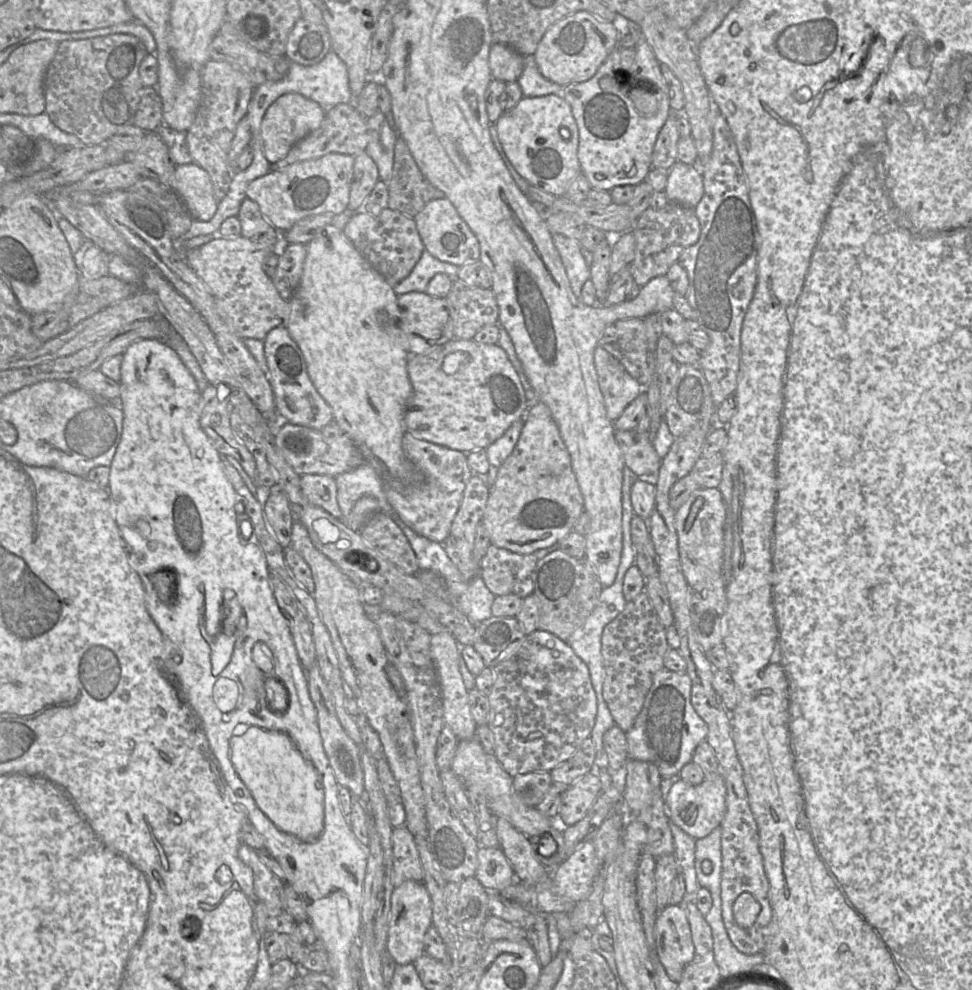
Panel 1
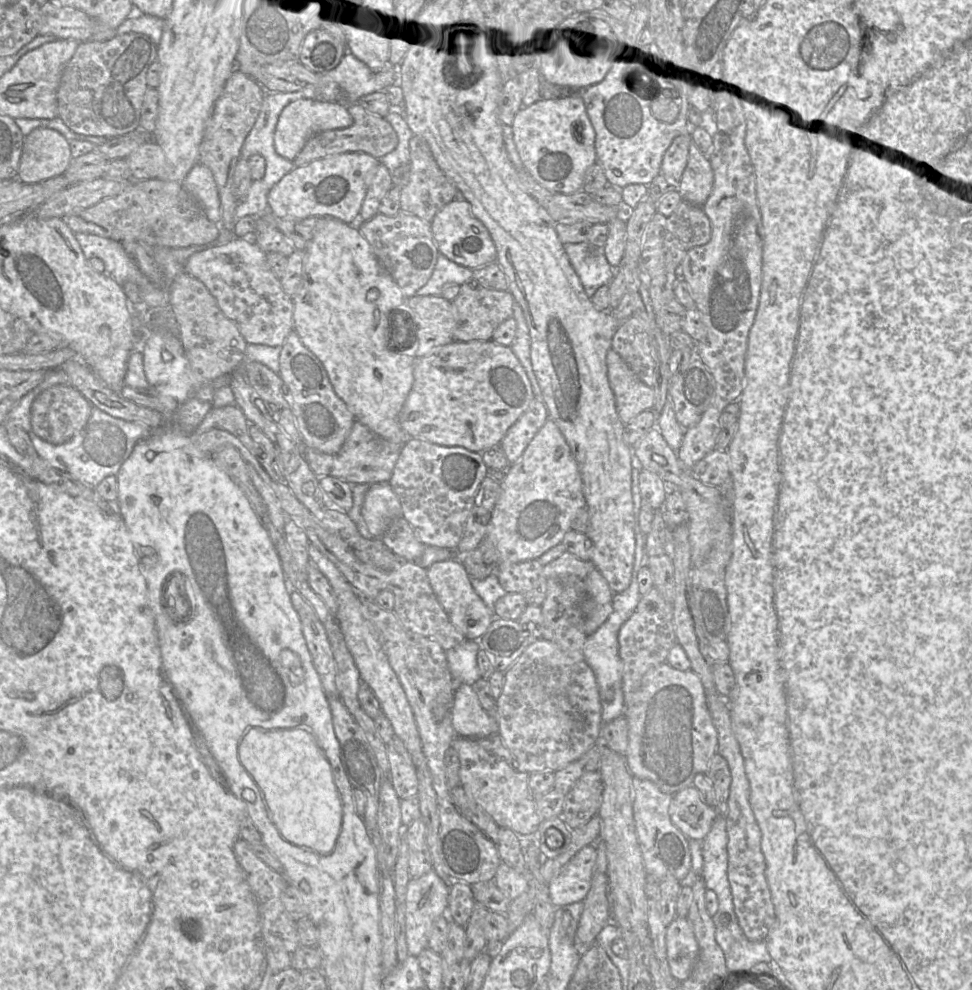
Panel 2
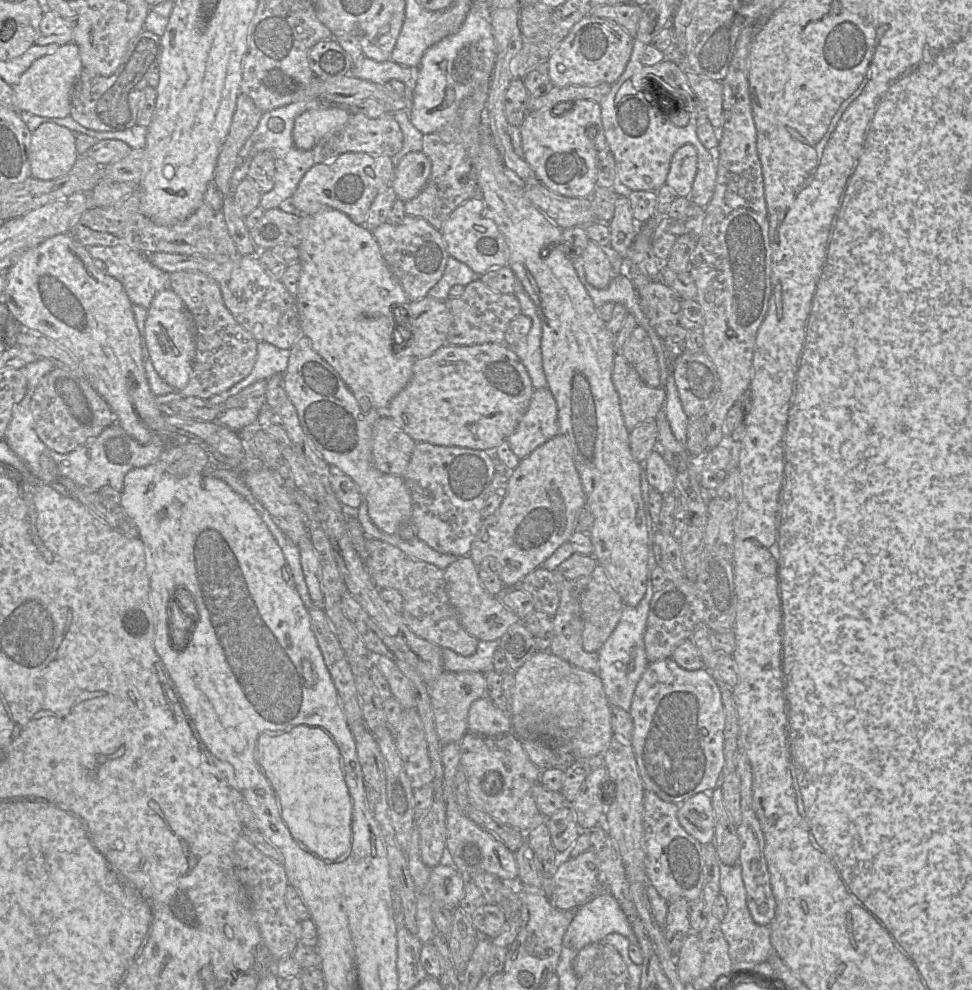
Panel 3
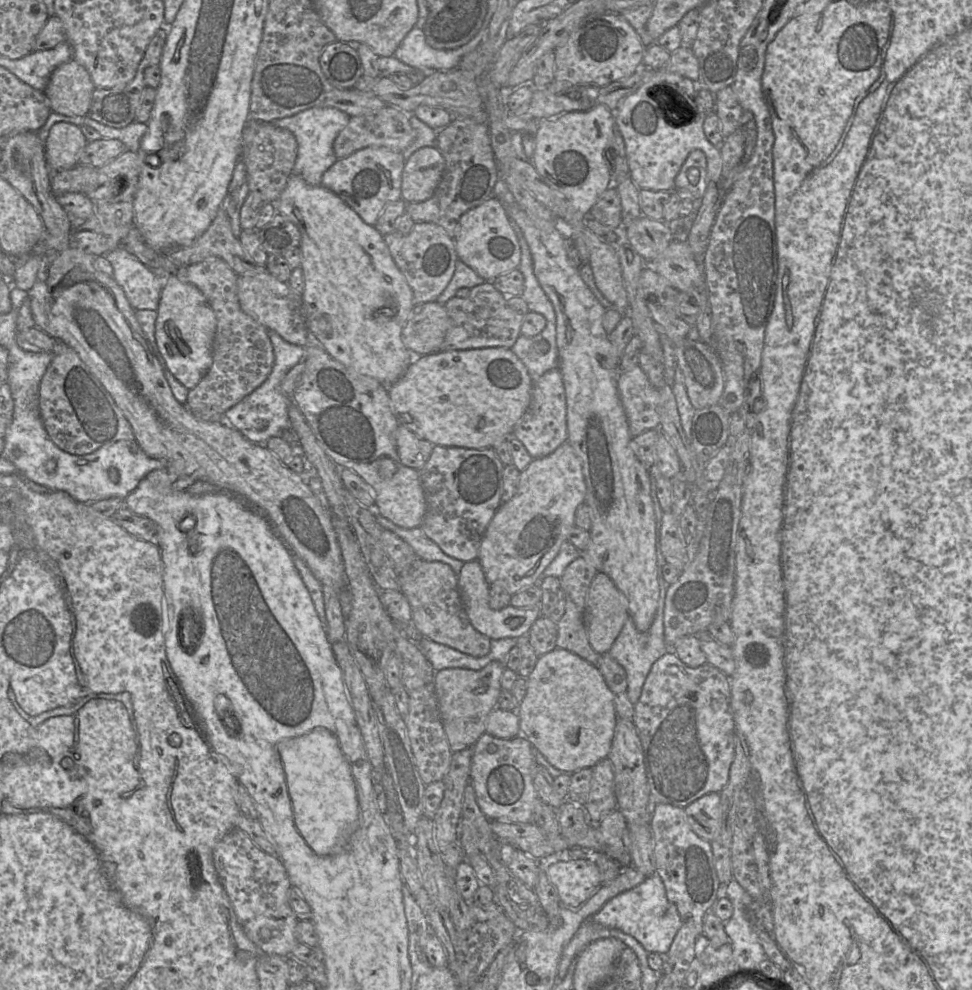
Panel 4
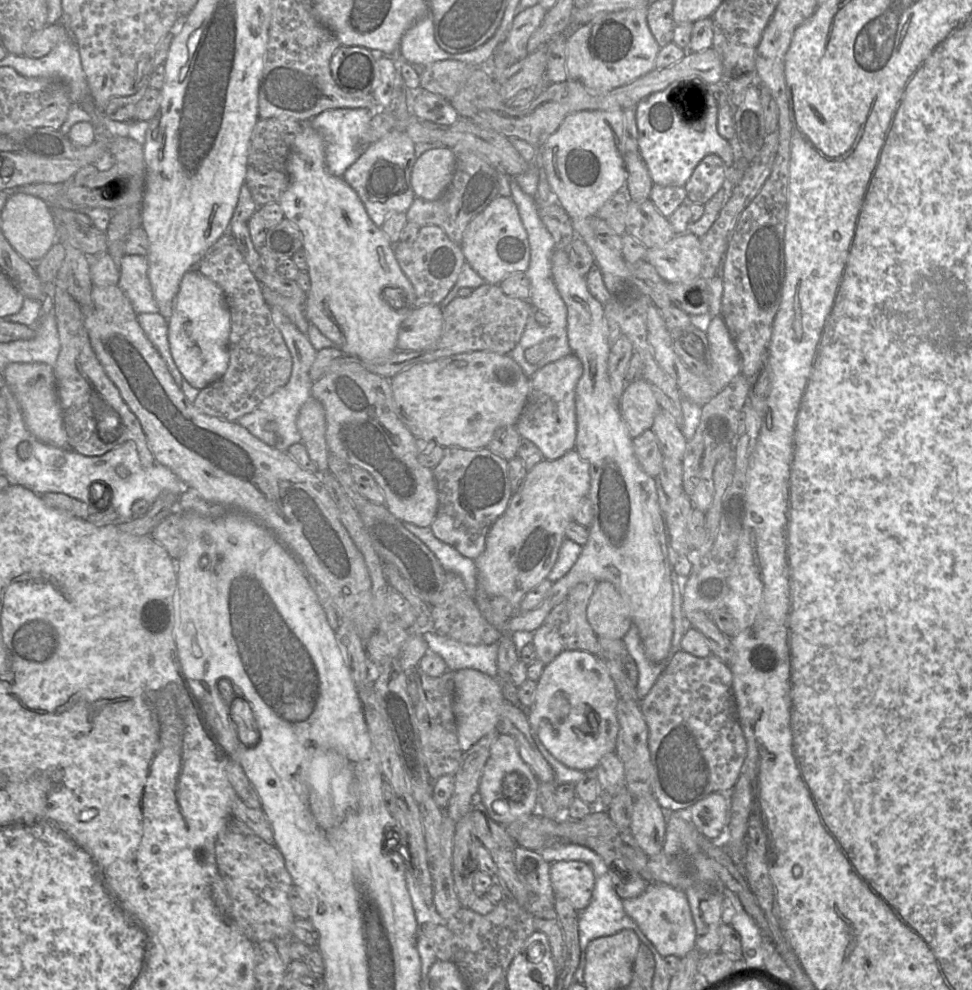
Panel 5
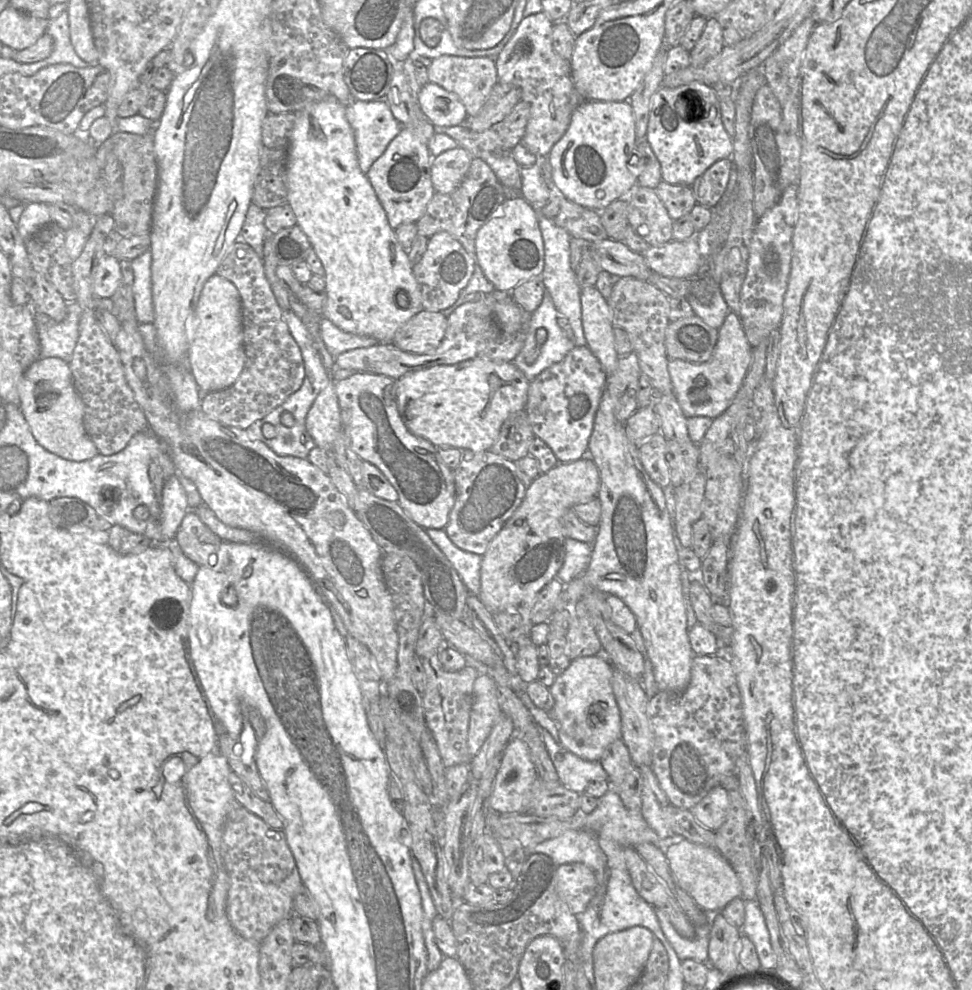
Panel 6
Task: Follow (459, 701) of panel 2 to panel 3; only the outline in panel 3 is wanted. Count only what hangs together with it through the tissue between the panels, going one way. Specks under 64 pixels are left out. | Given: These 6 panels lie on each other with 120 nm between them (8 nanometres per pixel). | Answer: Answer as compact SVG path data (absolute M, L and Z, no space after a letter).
M480 698L471 705L467 718L468 732L486 737L497 737L512 732L512 719L508 711Z

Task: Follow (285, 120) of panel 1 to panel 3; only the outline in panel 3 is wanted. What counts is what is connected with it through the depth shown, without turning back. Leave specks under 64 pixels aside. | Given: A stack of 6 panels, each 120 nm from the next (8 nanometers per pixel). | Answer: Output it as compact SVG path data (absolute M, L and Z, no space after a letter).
M338 105L304 111L294 122L294 145L298 149L312 149L325 134L345 124L350 115L344 107Z

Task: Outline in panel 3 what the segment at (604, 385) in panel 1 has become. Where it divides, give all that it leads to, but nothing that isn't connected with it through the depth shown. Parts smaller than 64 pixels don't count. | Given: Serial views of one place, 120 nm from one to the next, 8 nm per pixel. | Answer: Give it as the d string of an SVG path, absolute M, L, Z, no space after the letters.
M615 354L612 381L619 395L621 413L629 432L646 420L655 419L657 413L663 410L666 397L664 387L650 387L646 385L635 368L621 354Z

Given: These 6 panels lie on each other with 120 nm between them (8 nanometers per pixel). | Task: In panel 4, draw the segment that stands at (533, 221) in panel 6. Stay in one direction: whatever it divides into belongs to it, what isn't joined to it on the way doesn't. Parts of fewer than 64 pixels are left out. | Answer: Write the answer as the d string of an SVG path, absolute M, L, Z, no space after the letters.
M489 198L466 211L459 219L453 240L458 259L485 281L493 281L501 274L518 269L521 260L519 242L506 207L496 198Z

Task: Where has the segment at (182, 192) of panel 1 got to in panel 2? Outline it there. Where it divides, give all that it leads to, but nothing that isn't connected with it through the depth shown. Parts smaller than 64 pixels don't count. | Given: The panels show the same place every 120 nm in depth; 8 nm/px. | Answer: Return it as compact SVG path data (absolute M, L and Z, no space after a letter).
M196 164L181 184L201 204L207 218L212 222L220 223L220 200L210 169L202 164Z

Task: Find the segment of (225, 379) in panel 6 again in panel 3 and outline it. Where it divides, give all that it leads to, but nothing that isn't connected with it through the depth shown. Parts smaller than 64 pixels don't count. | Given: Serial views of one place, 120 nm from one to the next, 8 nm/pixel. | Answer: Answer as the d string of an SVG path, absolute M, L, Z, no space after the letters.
M170 288L159 292L147 308L145 345L159 376L175 391L188 383L196 356L196 326L182 299Z

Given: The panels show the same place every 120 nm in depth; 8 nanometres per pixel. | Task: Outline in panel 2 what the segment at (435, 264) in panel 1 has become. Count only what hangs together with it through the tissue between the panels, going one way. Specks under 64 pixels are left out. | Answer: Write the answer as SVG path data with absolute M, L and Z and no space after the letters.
M439 252L433 273L428 282L420 288L416 295L441 296L443 285L456 283L462 285L472 278L473 270L461 266L442 255Z

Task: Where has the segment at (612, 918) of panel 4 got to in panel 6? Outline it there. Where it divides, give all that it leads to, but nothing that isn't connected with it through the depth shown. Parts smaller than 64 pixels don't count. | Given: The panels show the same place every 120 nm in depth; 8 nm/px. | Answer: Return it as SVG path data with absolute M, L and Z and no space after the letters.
M655 911L665 938L680 960L690 959L698 963L708 960L709 924L695 925L695 937L687 939L680 936L664 912Z

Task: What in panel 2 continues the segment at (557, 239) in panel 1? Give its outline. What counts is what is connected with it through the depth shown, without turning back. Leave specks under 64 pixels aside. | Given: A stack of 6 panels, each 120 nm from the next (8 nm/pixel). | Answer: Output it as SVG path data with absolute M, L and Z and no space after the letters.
M585 242L566 244L564 250L589 298L598 288L607 286L613 279L615 269L608 263L603 249Z

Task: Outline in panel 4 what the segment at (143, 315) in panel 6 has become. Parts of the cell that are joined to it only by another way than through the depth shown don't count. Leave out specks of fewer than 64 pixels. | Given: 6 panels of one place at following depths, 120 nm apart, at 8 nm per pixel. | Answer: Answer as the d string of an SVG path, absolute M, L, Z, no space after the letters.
M118 247L105 254L113 267L113 278L123 289L134 310L156 310L165 276L143 264L126 248Z

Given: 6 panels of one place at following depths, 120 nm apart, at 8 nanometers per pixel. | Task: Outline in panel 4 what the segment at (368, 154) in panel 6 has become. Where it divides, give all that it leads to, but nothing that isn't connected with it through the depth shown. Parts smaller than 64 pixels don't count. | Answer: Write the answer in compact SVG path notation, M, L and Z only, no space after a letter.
M314 107L276 120L273 124L291 131L297 141L298 150L293 174L301 176L310 185L320 185L323 173L338 160L333 150L333 143L350 118L337 108Z

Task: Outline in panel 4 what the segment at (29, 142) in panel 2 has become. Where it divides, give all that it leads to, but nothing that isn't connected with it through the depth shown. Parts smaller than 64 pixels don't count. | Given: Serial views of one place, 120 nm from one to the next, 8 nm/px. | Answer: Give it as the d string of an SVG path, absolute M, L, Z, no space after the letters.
M57 122L44 140L46 162L52 173L76 166L87 144L80 126Z

